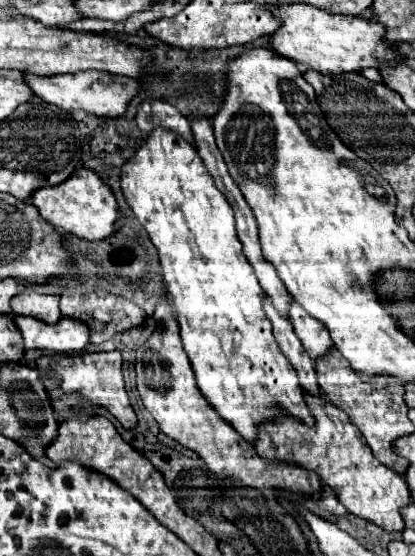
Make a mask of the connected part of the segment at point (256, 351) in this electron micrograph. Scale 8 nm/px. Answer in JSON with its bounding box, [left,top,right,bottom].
[120,127,314,441]

